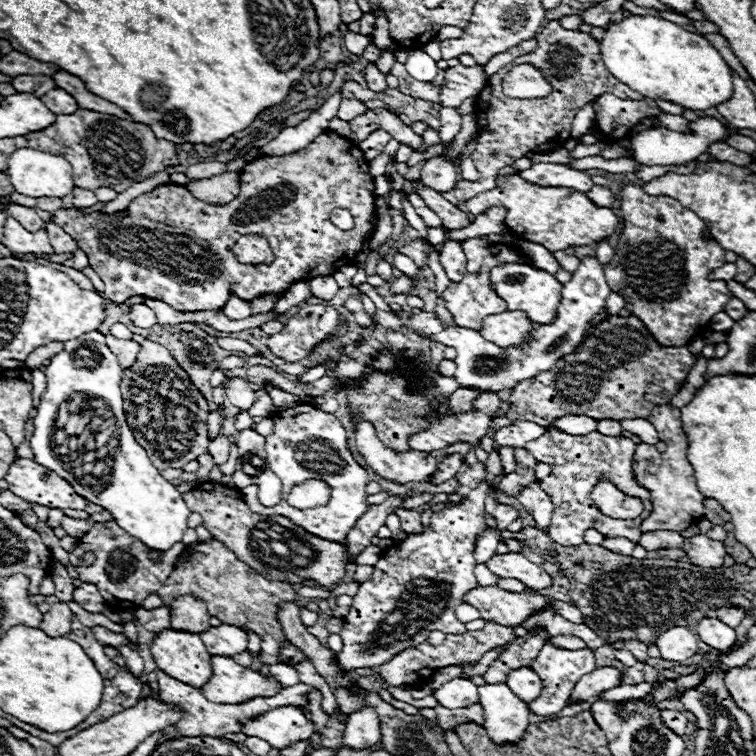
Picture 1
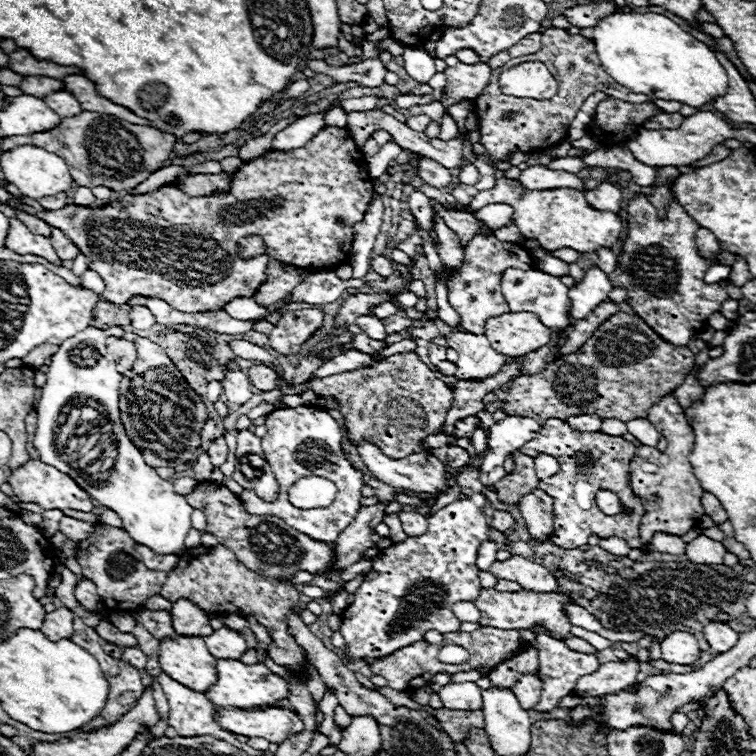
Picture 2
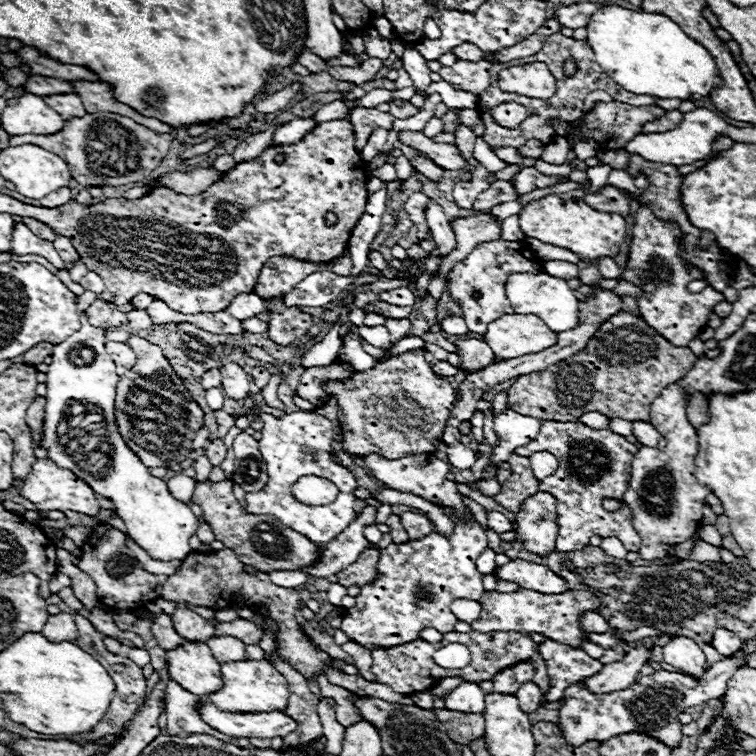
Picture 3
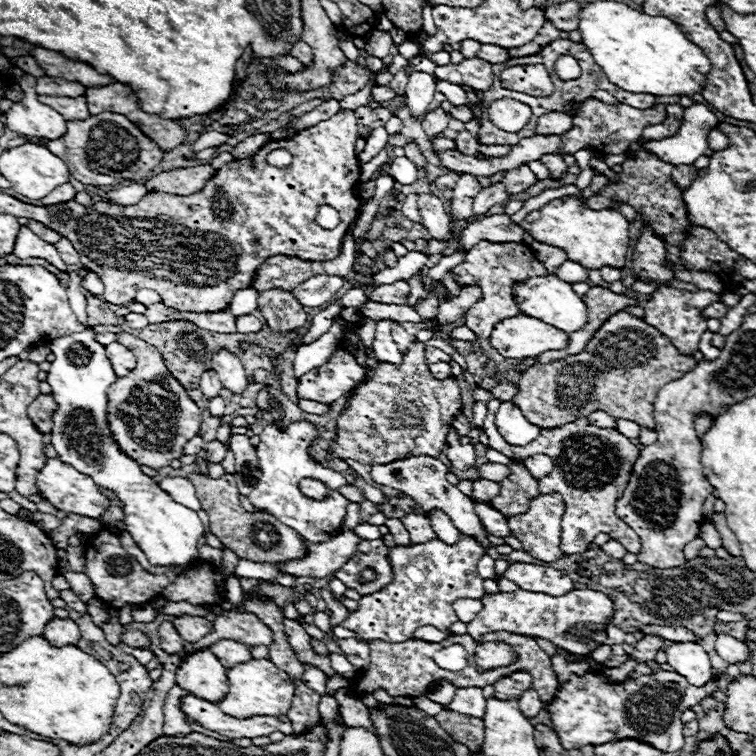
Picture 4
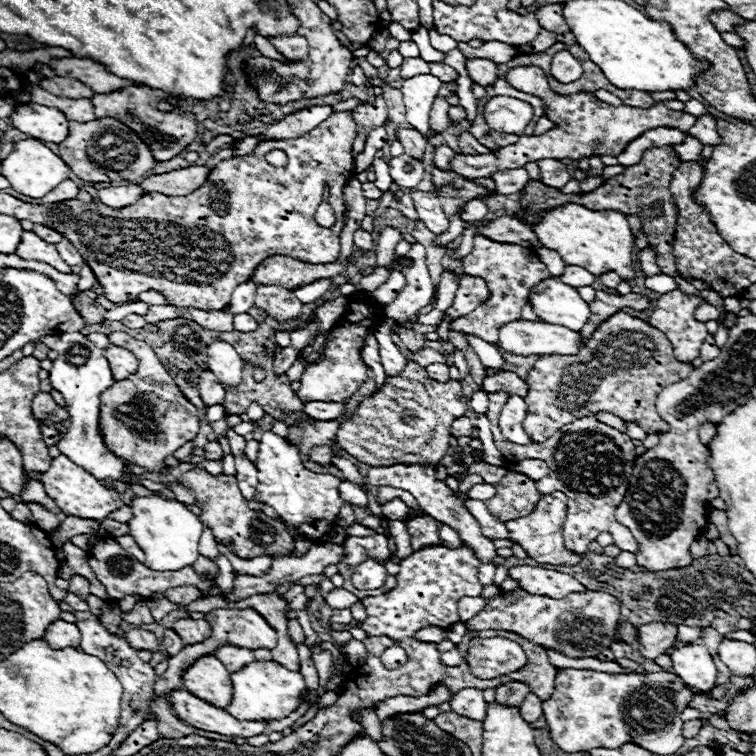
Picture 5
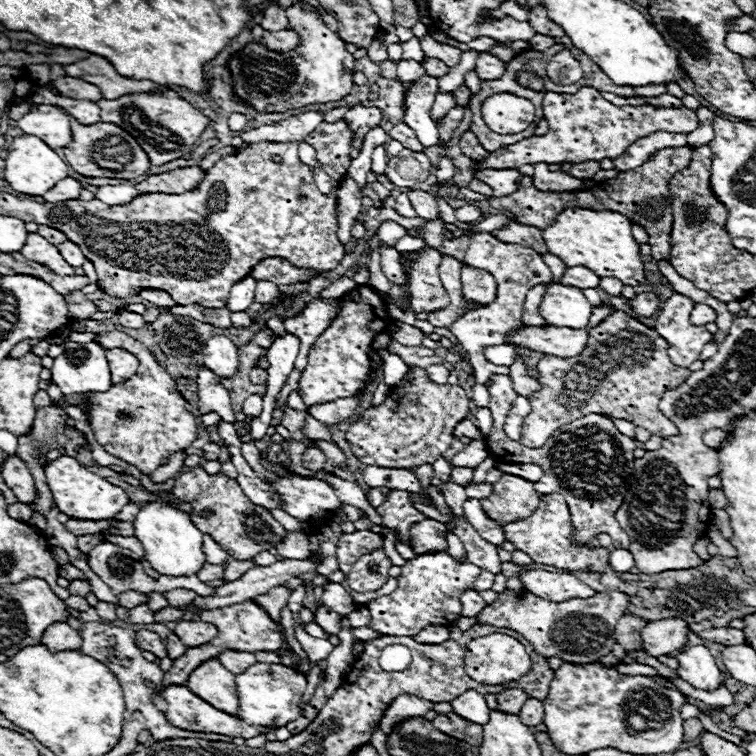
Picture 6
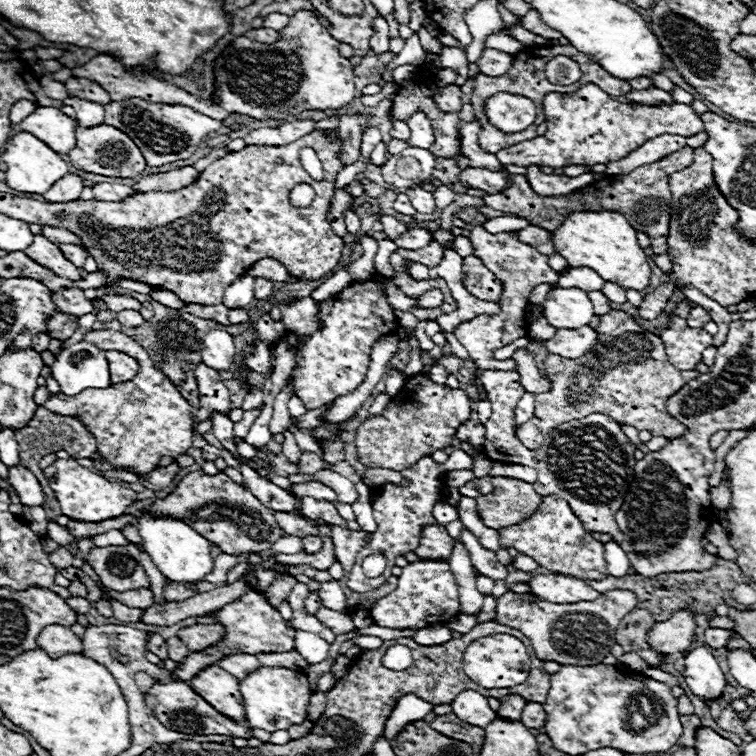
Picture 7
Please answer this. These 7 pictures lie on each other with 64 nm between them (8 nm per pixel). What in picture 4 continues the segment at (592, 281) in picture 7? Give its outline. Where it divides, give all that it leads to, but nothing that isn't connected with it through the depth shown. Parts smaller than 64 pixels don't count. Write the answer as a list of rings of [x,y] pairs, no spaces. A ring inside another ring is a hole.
[[[566,260],[566,262],[562,262],[562,266],[558,266],[556,270],[554,270],[554,274],[560,278],[560,280],[564,280],[564,282],[578,282],[578,280],[586,280],[586,268],[582,268],[580,264],[574,264],[574,262],[570,262],[570,260]]]

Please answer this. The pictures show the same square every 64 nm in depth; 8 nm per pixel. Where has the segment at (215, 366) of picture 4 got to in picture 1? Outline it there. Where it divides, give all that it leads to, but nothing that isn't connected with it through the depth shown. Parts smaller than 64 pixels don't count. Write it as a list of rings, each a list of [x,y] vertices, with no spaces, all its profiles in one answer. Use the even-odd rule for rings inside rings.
[[[228,378],[226,398],[242,412],[248,412],[256,402],[256,392],[250,388],[250,384],[244,378]]]

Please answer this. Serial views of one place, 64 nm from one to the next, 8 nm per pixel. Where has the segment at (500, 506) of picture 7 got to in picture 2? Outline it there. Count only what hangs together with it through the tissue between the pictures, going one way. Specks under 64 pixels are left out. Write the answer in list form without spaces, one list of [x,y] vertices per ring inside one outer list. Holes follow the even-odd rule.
[[[520,450],[514,452],[514,472],[506,474],[500,482],[494,484],[496,494],[500,500],[516,504],[524,494],[532,492],[538,486],[538,478],[534,472],[534,460],[526,454],[520,454]]]

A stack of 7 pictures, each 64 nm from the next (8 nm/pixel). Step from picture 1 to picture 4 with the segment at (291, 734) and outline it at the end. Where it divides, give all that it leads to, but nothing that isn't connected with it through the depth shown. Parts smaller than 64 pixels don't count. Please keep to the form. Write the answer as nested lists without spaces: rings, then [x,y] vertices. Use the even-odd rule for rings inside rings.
[[[196,696],[182,698],[182,706],[184,706],[182,710],[192,720],[228,738],[256,738],[256,736],[270,736],[272,732],[282,732],[284,736],[292,734],[292,722],[282,720],[280,716],[256,716],[240,720],[224,714],[214,702]]]

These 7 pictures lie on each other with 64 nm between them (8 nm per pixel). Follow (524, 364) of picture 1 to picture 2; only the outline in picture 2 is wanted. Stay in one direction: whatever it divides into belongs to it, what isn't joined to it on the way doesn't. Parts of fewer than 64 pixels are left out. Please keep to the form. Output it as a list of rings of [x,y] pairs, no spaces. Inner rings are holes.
[[[590,266],[584,270],[582,280],[568,288],[568,296],[572,298],[572,310],[568,310],[568,318],[572,318],[572,326],[584,320],[600,302],[604,302],[610,290],[612,284],[600,268]],[[452,330],[446,336],[442,336],[450,348],[458,352],[458,380],[484,380],[490,376],[496,376],[504,364],[514,362],[516,358],[508,358],[494,350],[484,334],[472,334],[462,330]]]

